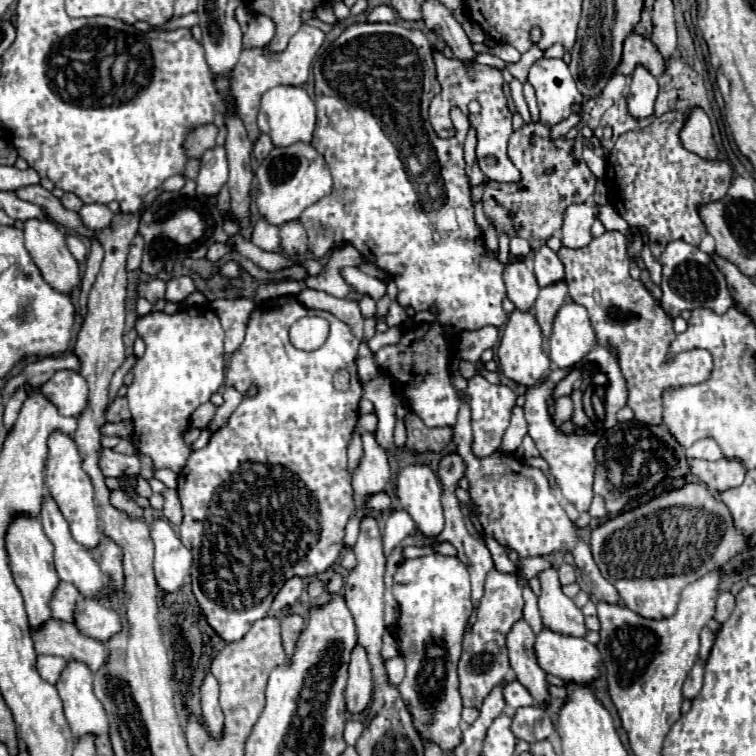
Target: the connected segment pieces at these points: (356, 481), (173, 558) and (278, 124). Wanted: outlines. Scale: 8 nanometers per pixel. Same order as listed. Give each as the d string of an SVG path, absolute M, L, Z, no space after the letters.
M364 433L362 443L364 443L364 457L362 457L358 469L352 473L356 507L360 507L364 503L364 497L386 489L390 475L392 475L386 451L376 443L374 435Z
M156 521L150 527L152 541L156 545L154 573L158 587L172 593L182 587L184 579L190 575L192 553L182 545L168 521Z
M288 85L274 87L262 95L257 124L261 133L270 135L274 147L288 147L298 141L310 143L312 133L314 133L314 125L316 125L314 101L310 99L310 95L302 87L288 87Z

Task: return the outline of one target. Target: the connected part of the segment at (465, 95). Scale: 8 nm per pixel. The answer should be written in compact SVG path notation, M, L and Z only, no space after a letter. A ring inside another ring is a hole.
M434 51L434 63L438 71L438 81L442 85L442 93L436 95L430 103L430 123L432 129L436 131L438 137L454 137L454 125L450 119L450 109L456 105L460 107L468 119L470 125L476 127L478 131L478 163L484 171L484 175L492 181L504 181L504 183L518 183L520 181L520 171L508 157L508 139L512 135L512 113L508 111L506 97L502 93L502 73L496 67L486 67L486 65L472 65L472 69L466 69L460 65L456 59L446 59L440 51ZM476 101L480 105L478 115L470 115L470 103Z

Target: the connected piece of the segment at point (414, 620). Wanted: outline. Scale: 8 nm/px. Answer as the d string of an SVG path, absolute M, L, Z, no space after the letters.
M440 553L406 559L394 575L394 597L400 605L396 639L406 663L406 677L398 685L422 741L436 743L442 751L462 743L456 663L462 653L462 635L472 615L470 575L462 561Z

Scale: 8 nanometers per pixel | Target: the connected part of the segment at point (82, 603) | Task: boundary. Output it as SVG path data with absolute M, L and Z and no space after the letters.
M80 599L74 609L74 625L86 637L108 641L120 631L120 617L98 599Z

